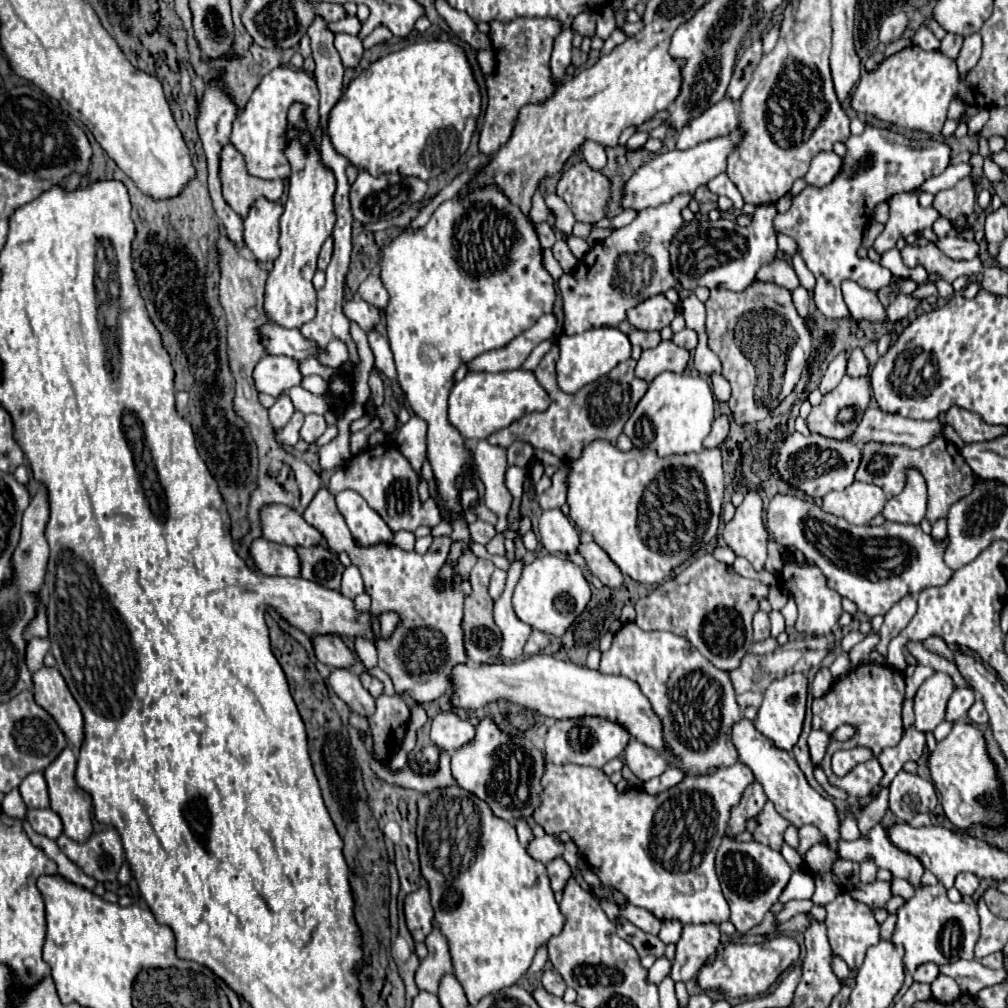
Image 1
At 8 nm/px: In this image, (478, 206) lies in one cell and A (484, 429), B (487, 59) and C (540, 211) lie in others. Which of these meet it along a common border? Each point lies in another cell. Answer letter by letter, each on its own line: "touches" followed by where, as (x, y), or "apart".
A: touches (447, 416)
B: apart
C: touches (531, 220)

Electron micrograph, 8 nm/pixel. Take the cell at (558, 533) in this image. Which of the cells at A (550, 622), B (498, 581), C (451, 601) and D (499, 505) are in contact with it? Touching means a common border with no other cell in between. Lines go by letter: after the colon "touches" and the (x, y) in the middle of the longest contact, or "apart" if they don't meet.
A: touches (555, 553)
B: apart
C: apart
D: apart

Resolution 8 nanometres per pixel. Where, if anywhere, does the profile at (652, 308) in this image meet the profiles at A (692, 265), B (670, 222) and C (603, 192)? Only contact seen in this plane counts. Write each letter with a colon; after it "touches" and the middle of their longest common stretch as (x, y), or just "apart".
A: apart
B: touches (642, 301)
C: apart

